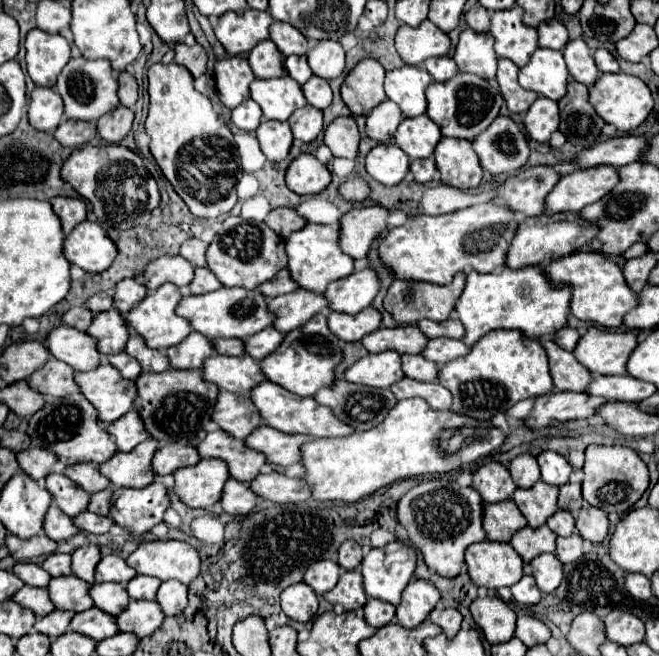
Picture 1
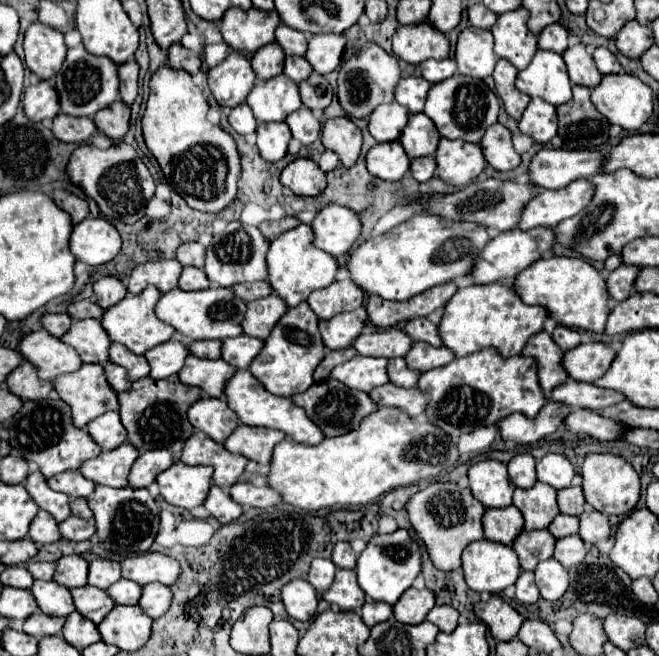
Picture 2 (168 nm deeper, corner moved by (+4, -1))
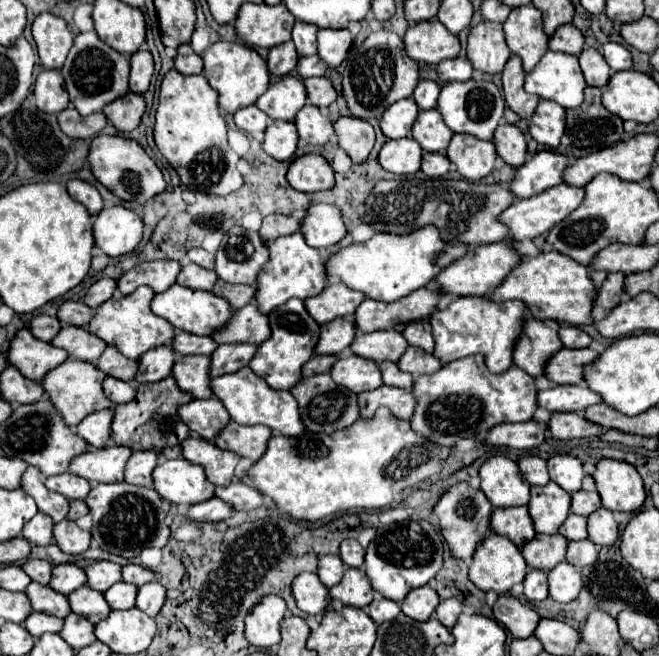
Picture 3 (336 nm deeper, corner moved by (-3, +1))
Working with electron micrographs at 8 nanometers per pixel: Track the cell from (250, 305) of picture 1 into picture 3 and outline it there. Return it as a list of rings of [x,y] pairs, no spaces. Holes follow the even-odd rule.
[[[172,284],[168,290],[156,294],[152,298],[150,308],[156,316],[166,318],[176,330],[198,334],[198,336],[210,336],[214,330],[224,326],[226,320],[232,316],[232,308],[224,298],[220,298],[212,292],[192,290],[192,288],[186,288],[186,286],[180,286],[180,284]]]

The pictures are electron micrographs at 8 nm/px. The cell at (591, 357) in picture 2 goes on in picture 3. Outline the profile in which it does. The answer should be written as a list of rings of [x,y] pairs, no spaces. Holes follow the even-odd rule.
[[[560,348],[560,352],[548,360],[548,366],[544,366],[544,376],[554,384],[586,384],[582,368],[596,360],[596,356],[598,354],[590,348]]]

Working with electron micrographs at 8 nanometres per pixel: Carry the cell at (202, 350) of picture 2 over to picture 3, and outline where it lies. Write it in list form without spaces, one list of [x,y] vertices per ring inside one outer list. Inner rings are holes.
[[[176,332],[172,340],[172,350],[176,354],[188,356],[188,354],[206,354],[210,356],[216,350],[216,342],[212,342],[210,336],[196,336],[188,332]]]

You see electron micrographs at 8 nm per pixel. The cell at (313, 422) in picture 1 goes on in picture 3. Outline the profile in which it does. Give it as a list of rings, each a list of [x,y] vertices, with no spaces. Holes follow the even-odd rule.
[[[244,366],[234,374],[214,378],[210,386],[214,396],[228,410],[230,418],[238,424],[262,424],[262,426],[268,426],[272,432],[278,432],[284,436],[298,436],[304,430],[298,418],[298,402],[292,398],[292,394],[288,394],[288,390],[272,390],[270,386],[264,386],[264,380],[252,374],[248,366]]]

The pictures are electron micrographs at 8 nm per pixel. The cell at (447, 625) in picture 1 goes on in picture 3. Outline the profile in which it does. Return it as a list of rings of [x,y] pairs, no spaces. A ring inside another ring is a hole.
[[[456,598],[442,600],[440,606],[436,608],[436,618],[438,618],[448,630],[456,624],[456,620],[458,620],[460,614],[462,614],[462,602],[456,600]]]

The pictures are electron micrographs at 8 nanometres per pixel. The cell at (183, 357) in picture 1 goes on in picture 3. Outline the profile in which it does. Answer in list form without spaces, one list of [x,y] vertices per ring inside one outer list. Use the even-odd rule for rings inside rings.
[[[158,346],[138,358],[138,372],[134,380],[138,384],[160,382],[170,376],[174,366],[174,350],[170,346]]]

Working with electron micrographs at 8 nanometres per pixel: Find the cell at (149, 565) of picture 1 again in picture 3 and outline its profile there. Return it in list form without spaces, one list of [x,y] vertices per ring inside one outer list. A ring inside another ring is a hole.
[[[128,564],[128,566],[124,566],[124,568],[122,568],[122,580],[140,588],[142,584],[146,584],[146,582],[152,582],[152,580],[154,580],[154,572],[150,572],[148,568],[136,566],[136,564]]]

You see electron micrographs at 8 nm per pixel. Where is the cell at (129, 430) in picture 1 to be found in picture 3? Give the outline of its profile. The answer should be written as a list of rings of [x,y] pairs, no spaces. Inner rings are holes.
[[[100,410],[94,414],[88,414],[78,426],[76,432],[80,438],[88,442],[92,448],[104,448],[110,444],[110,422],[112,422],[112,410]]]

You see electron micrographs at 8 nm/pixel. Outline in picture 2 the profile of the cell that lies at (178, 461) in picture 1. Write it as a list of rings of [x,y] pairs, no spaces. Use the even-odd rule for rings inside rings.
[[[159,448],[159,450],[149,450],[141,454],[129,474],[129,484],[133,488],[147,488],[151,482],[155,482],[157,474],[165,472],[169,466],[173,466],[173,456],[169,450]]]

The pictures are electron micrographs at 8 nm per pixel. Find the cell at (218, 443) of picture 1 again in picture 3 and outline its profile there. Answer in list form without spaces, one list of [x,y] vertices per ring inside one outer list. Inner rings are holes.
[[[198,436],[186,438],[180,446],[182,446],[182,456],[192,464],[200,464],[206,472],[206,478],[214,486],[228,486],[232,482],[234,468],[240,456],[228,450],[220,450],[216,444]]]

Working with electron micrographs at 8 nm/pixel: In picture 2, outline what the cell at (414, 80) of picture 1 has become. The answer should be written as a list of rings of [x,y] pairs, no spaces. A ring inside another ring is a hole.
[[[415,76],[401,78],[395,88],[395,100],[401,106],[405,106],[409,112],[423,112],[423,104],[429,88],[431,84],[423,78],[415,78]]]

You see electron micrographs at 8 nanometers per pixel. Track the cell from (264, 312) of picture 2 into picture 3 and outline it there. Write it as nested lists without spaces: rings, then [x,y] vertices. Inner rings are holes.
[[[246,304],[244,308],[236,310],[232,318],[222,326],[222,330],[216,330],[210,338],[214,338],[218,344],[254,344],[260,346],[270,336],[268,328],[268,316],[258,312],[256,304]]]

